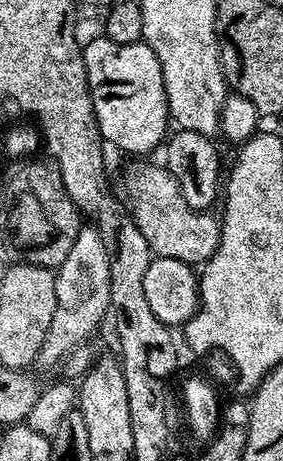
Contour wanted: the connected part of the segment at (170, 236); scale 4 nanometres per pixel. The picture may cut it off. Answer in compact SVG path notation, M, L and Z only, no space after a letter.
M146 159L135 161L138 162L126 171L125 200L140 235L148 239L151 254L154 257L180 259L191 267L198 267L209 261L222 238L219 218L213 217L215 215L213 212L188 207L180 191L180 183L176 183L176 179L167 171L165 164L149 165L146 162L149 160Z

